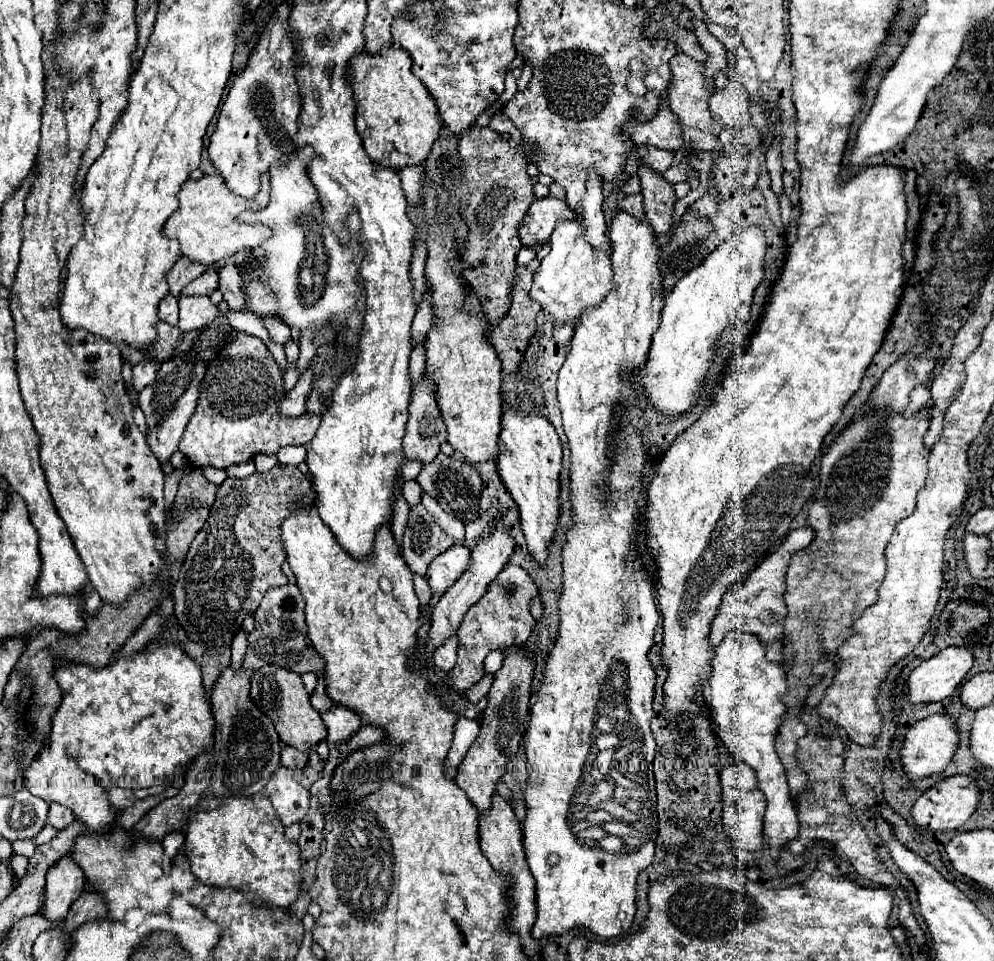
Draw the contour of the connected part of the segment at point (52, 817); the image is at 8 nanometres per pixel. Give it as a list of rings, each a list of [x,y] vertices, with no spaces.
[[[50,804],[50,812],[48,812],[48,824],[52,824],[56,830],[62,830],[70,824],[70,820],[74,820],[74,814],[68,808],[62,808],[62,804]]]

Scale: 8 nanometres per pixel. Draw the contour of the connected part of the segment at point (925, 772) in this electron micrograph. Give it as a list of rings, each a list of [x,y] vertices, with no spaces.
[[[932,714],[928,718],[916,722],[914,726],[910,726],[904,746],[900,750],[900,760],[902,760],[902,766],[908,774],[908,778],[920,780],[920,778],[926,778],[932,774],[940,774],[952,760],[954,752],[958,750],[958,744],[960,744],[960,736],[958,736],[956,720],[948,714]]]

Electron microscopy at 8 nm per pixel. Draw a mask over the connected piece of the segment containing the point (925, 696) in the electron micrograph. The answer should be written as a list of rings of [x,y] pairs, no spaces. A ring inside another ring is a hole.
[[[948,646],[910,672],[906,682],[906,700],[940,702],[948,698],[964,682],[972,664],[974,654],[968,648]]]

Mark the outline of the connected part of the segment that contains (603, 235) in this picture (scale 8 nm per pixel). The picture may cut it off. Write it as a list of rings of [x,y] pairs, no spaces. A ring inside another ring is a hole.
[[[590,170],[586,180],[586,194],[582,196],[582,212],[574,220],[560,222],[552,234],[550,254],[542,260],[540,270],[534,274],[534,284],[530,296],[542,304],[542,308],[562,324],[572,318],[580,318],[582,310],[598,306],[612,288],[612,268],[610,268],[610,248],[612,240],[608,236],[608,226],[602,212],[602,178]]]

